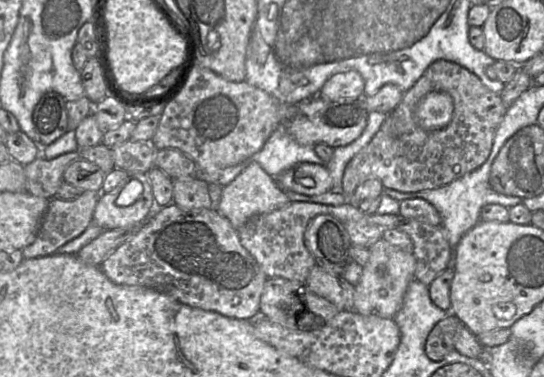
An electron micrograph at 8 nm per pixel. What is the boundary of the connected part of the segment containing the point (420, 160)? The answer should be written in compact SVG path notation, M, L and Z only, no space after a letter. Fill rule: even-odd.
M444 59L435 60L407 91L399 105L374 135L347 164L342 194L347 198L359 184L378 179L384 189L418 192L449 184L481 166L488 158L495 133L507 112L499 93L490 91L474 73ZM433 91L447 92L453 98L453 116L443 129L425 130L415 123L414 112L424 96Z

